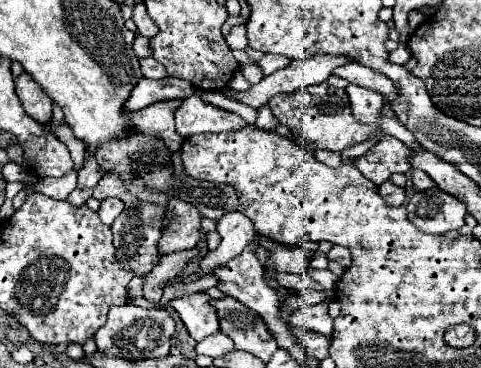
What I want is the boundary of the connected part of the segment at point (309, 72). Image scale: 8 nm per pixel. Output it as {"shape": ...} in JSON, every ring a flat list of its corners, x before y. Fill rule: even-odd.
{"shape":[[314,55,312,59,292,59,288,67,266,75,260,83,252,85,248,91,236,93,236,99,260,109,278,93,292,93,296,89,316,85,328,79,336,67,350,63,354,59,334,59,334,55]]}

